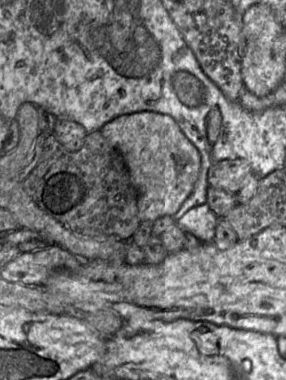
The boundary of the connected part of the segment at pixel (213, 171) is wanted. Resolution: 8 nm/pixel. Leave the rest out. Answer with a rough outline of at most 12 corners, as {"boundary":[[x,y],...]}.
{"boundary":[[244,159],[209,169],[211,188],[236,194],[251,173]]}

